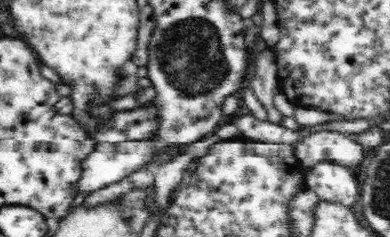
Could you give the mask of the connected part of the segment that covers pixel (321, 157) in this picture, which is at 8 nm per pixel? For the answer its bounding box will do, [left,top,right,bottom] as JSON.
[293,132,363,173]

